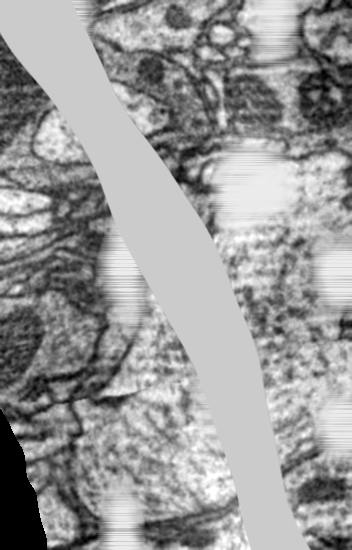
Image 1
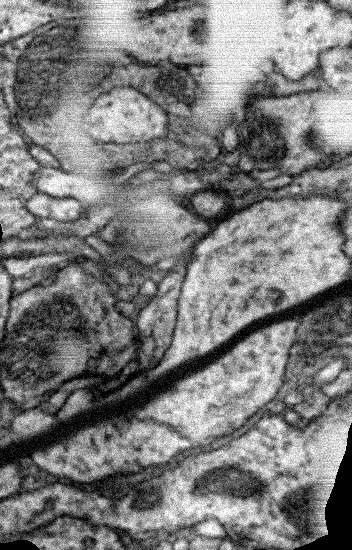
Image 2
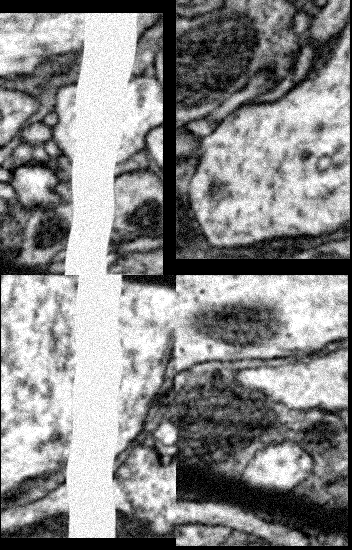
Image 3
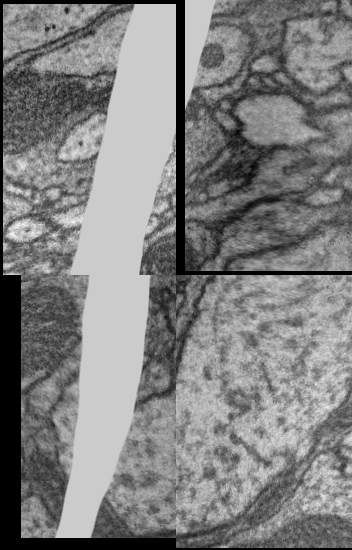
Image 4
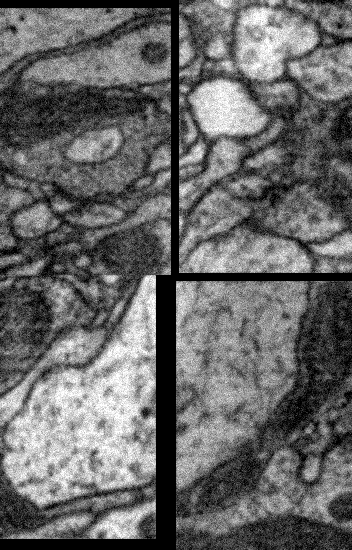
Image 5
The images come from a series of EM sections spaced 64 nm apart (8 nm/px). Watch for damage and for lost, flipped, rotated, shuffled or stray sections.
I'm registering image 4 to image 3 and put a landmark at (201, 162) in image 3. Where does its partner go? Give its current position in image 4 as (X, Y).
(63, 437)

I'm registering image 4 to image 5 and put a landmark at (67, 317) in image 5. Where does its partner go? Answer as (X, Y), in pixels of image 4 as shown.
(154, 340)

